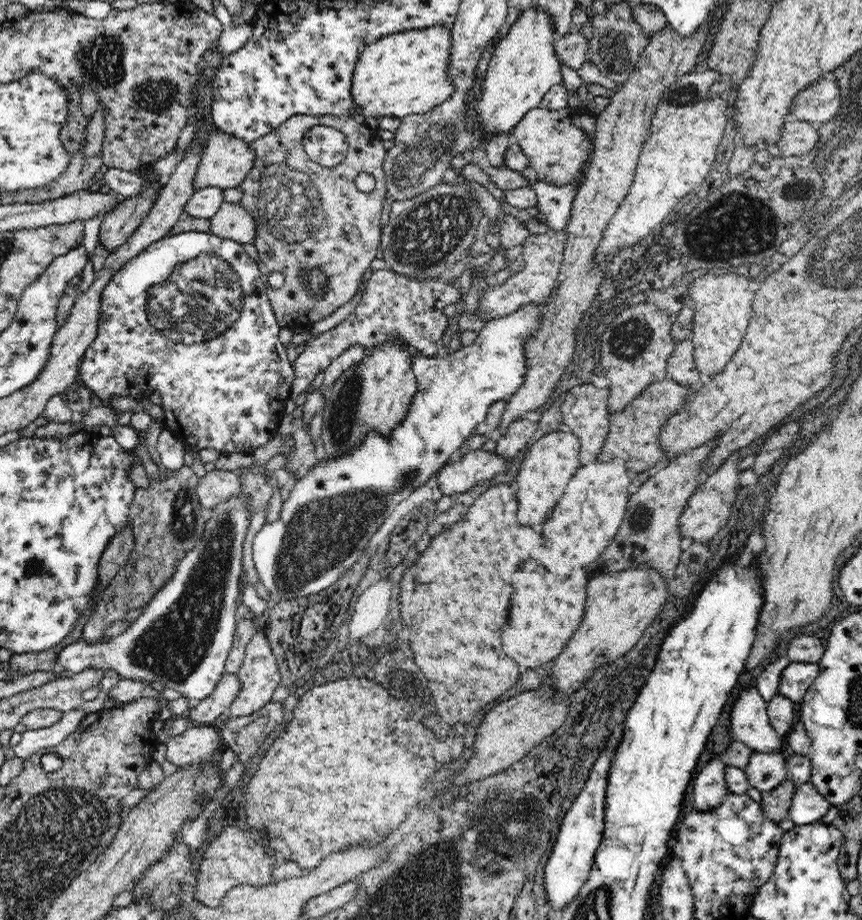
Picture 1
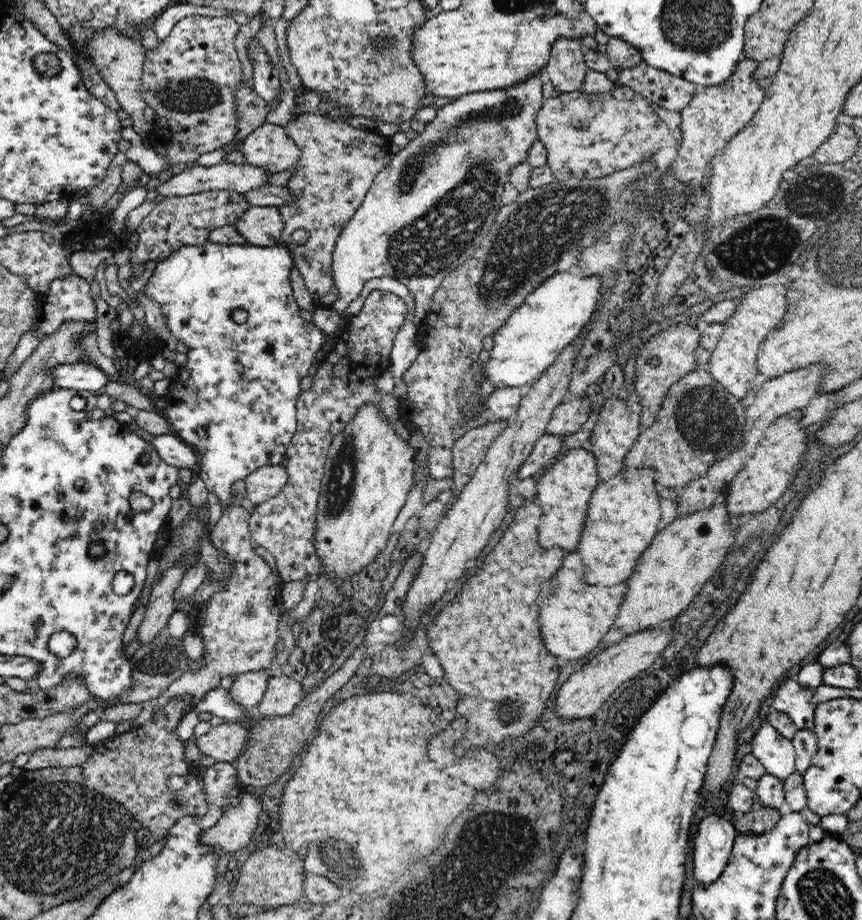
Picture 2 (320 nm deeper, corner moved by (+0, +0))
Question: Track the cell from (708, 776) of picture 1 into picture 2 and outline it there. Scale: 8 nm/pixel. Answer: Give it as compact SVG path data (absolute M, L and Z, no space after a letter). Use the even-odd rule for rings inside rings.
M718 815L705 816L694 839L694 878L708 886L720 878L728 864L737 832L732 821Z

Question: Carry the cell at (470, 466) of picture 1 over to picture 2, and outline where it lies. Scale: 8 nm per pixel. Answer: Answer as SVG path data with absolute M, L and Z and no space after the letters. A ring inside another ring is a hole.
M550 433L542 435L540 439L536 440L526 462L514 472L515 480L540 473L542 468L546 468L562 452L562 442L564 442L564 437L560 435L554 436Z

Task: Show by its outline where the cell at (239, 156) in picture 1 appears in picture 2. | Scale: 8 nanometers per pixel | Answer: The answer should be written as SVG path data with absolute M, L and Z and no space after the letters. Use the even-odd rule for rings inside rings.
M262 124L241 144L248 165L264 167L268 174L288 170L300 160L300 148L291 140L282 126Z

